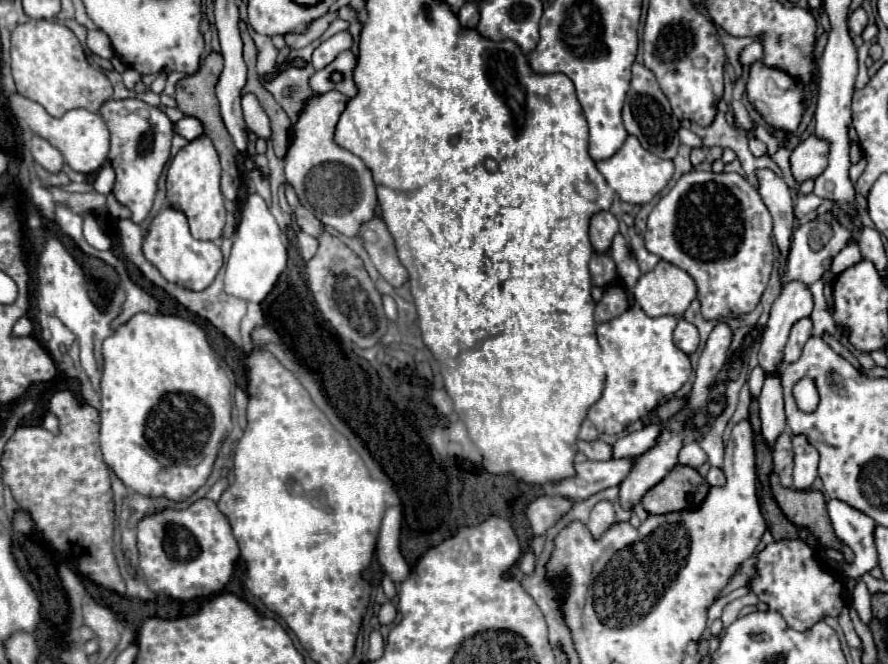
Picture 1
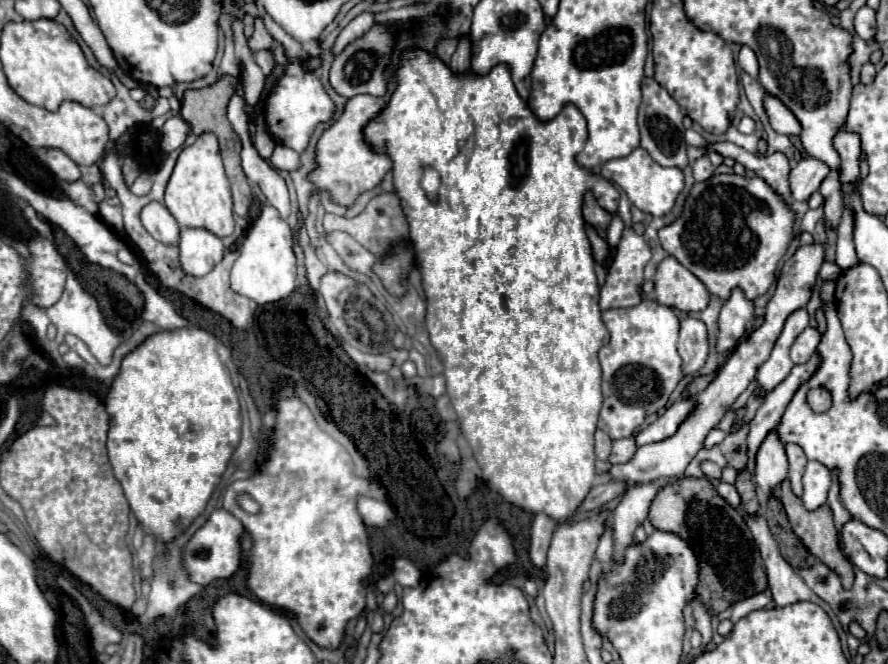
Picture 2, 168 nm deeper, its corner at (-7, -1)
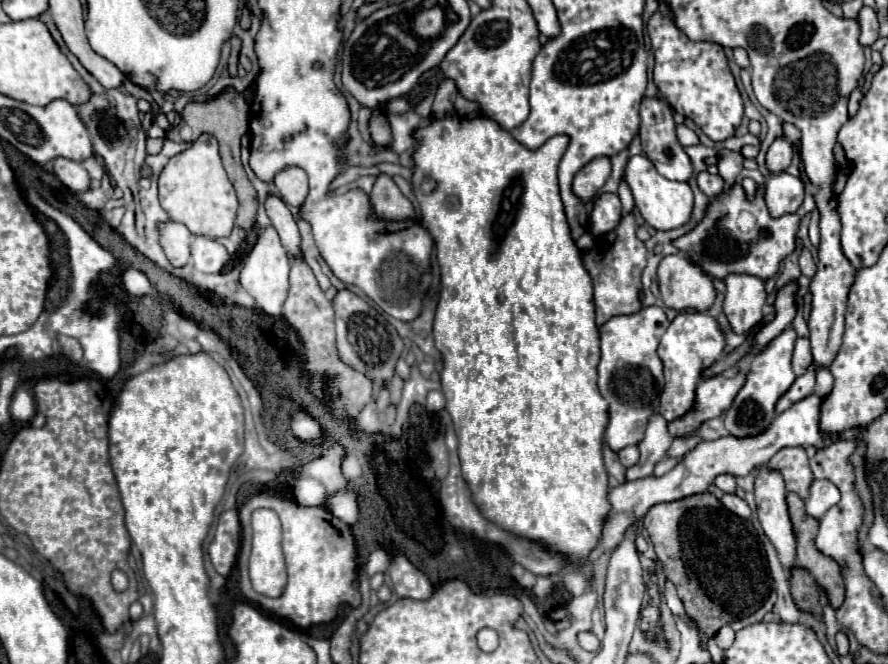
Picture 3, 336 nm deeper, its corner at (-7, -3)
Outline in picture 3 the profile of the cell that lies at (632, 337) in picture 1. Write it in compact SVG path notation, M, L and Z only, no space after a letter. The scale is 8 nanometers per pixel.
M644 306L628 316L614 316L600 326L602 360L598 364L598 386L608 402L608 426L604 440L612 450L638 444L644 436L648 418L658 412L664 390L664 364L658 356L658 344L668 330L670 320L660 306Z

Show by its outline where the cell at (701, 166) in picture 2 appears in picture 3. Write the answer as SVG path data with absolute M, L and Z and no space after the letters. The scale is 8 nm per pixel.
M700 172L698 174L698 188L706 194L706 196L716 196L722 192L724 188L724 182L718 174L710 174L710 172Z

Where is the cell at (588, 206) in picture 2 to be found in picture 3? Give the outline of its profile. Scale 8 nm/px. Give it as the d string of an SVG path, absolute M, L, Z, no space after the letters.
M596 158L592 162L588 162L576 176L572 182L572 192L584 202L588 204L598 190L604 186L604 182L610 176L610 158Z

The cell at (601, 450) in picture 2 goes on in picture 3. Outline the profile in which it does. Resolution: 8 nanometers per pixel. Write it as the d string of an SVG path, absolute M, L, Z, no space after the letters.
M604 444L604 464L606 464L608 474L612 474L612 476L622 484L622 482L624 482L624 472L626 472L626 468L620 466L618 454L616 454L608 444Z

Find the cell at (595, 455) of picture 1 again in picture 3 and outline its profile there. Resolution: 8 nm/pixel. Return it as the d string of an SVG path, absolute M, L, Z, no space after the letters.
M626 446L626 448L622 448L618 452L618 458L620 458L622 466L626 466L626 468L634 466L638 462L638 446Z

